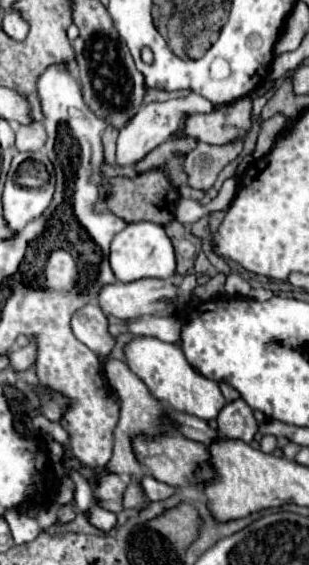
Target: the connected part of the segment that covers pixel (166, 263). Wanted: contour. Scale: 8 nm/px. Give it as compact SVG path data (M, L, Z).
M129 223L121 233L111 241L111 269L121 283L139 281L147 277L171 279L175 275L175 253L165 229L157 223Z

